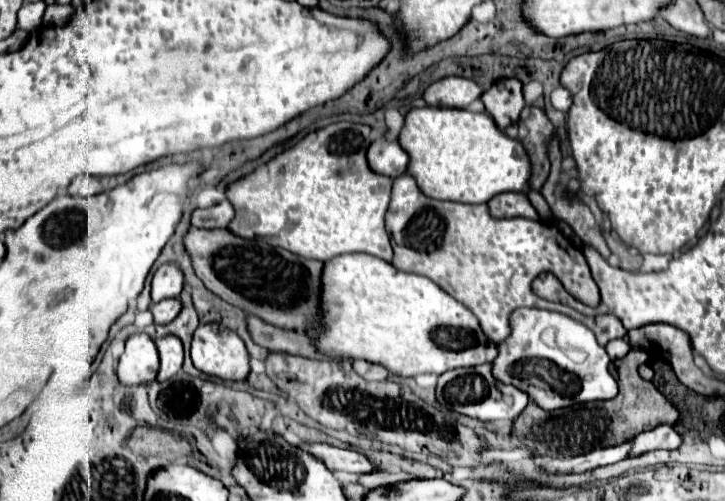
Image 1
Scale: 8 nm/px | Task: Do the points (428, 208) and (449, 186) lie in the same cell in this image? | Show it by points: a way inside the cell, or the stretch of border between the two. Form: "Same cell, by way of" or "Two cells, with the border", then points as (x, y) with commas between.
Two cells, with the border (407, 172), (415, 178), (421, 191), (433, 199), (466, 204), (487, 204)

